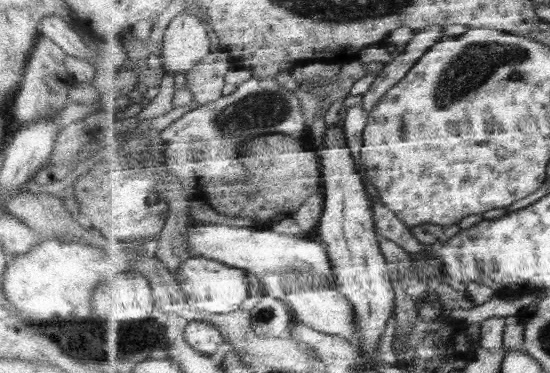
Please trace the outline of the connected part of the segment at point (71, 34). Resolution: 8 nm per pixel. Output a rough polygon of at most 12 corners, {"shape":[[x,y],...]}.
{"shape":[[57,16],[41,18],[38,35],[66,55],[92,66],[93,53],[71,24]]}

